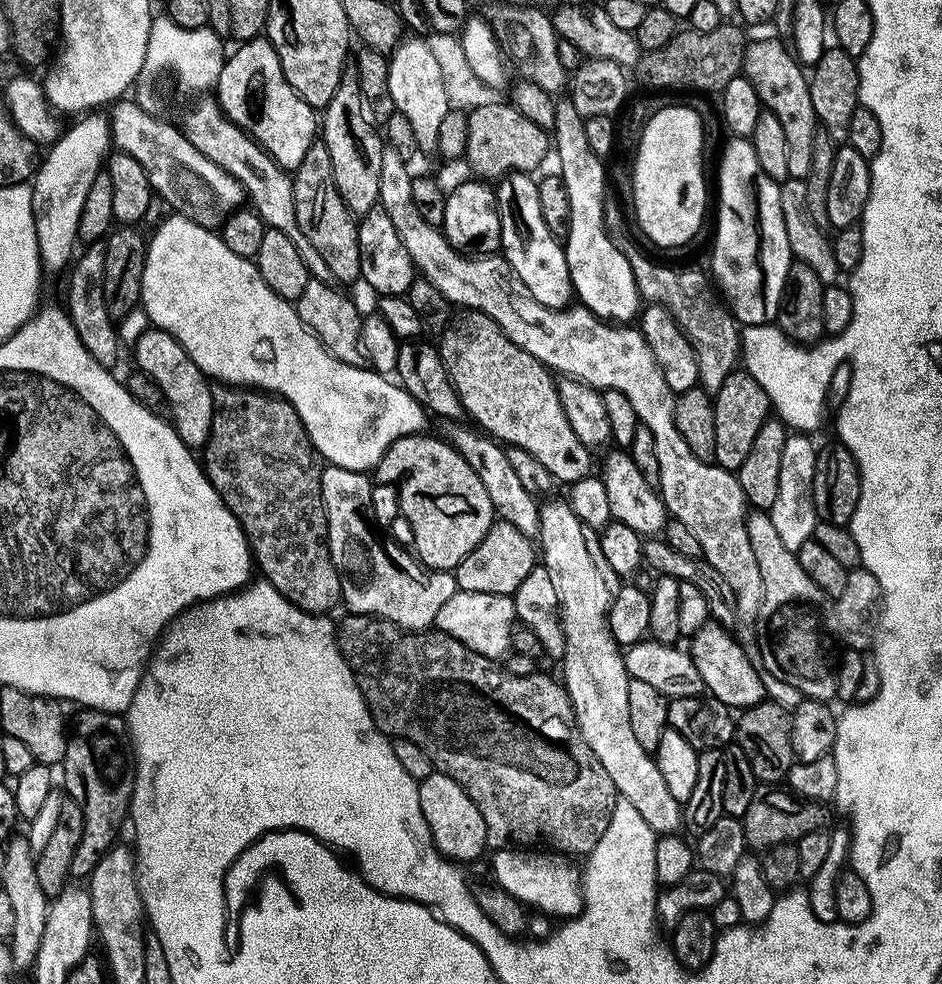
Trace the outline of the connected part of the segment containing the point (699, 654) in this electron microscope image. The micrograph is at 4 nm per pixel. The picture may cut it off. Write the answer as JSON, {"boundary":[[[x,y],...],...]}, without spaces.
{"boundary":[[[710,622],[703,631],[695,633],[693,640],[696,641],[690,645],[690,651],[696,659],[698,672],[704,678],[711,699],[722,702],[733,710],[747,710],[756,704],[765,703],[763,678],[753,657],[752,660],[748,657],[747,650],[730,633],[732,632],[720,623]]]}

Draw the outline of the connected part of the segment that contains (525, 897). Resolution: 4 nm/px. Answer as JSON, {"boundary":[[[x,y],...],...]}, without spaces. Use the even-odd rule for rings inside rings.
{"boundary":[[[504,852],[496,860],[496,876],[501,888],[509,896],[515,898],[521,905],[534,904],[544,912],[552,916],[568,916],[564,918],[576,918],[583,913],[586,905],[584,903],[584,890],[582,887],[582,872],[575,868],[573,861],[564,854],[548,854],[552,856],[531,856],[528,852]]]}

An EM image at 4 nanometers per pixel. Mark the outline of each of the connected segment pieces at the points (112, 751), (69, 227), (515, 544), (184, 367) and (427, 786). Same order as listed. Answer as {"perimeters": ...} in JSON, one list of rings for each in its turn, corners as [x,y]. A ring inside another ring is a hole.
{"perimeters":[[[[84,710],[79,713],[80,721],[76,724],[76,733],[71,733],[66,758],[62,765],[64,772],[64,784],[67,795],[77,800],[82,806],[86,818],[86,830],[78,850],[74,854],[72,863],[72,875],[77,881],[84,882],[95,873],[96,867],[100,865],[108,853],[112,851],[117,843],[116,835],[120,827],[129,819],[132,806],[132,796],[135,794],[136,784],[136,758],[134,755],[134,741],[128,730],[128,721],[123,715],[114,712],[94,712]]],[[[88,114],[81,124],[65,131],[60,139],[51,145],[48,157],[39,165],[31,185],[34,222],[38,234],[40,260],[45,269],[67,269],[77,255],[76,236],[81,235],[80,223],[86,210],[86,198],[94,182],[105,171],[106,161],[113,151],[112,126],[107,115]],[[36,182],[36,184],[35,184]],[[73,255],[73,256],[72,256]]],[[[497,522],[492,525],[490,534],[486,534],[478,550],[474,550],[474,554],[470,554],[470,558],[466,558],[466,562],[456,568],[456,587],[461,592],[515,597],[522,582],[530,578],[537,566],[538,548],[533,537],[522,534],[518,526]]],[[[149,327],[140,335],[134,346],[136,364],[153,380],[164,394],[164,400],[172,411],[171,423],[187,448],[203,450],[208,444],[214,422],[213,385],[204,371],[186,354],[186,350],[173,336],[160,328]]],[[[434,774],[422,781],[420,784],[420,806],[428,828],[432,832],[432,843],[436,845],[437,851],[449,861],[476,860],[483,854],[484,847],[490,844],[490,833],[488,823],[484,820],[484,813],[472,801],[470,794],[466,794],[464,787],[458,782],[454,782],[454,778]]]]}

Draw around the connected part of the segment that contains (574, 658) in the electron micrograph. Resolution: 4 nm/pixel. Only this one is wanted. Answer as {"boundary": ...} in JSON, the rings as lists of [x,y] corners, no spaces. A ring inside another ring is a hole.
{"boundary":[[[551,500],[540,510],[538,548],[542,553],[542,566],[554,581],[567,634],[567,650],[562,662],[566,674],[564,684],[575,707],[577,727],[606,767],[617,793],[628,800],[658,834],[675,833],[676,828],[684,824],[681,801],[674,798],[653,755],[639,745],[631,725],[631,676],[626,670],[621,645],[613,636],[610,599],[606,594],[609,581],[603,576],[602,568],[590,558],[582,535],[584,523],[574,514],[571,503],[559,504]]]}

